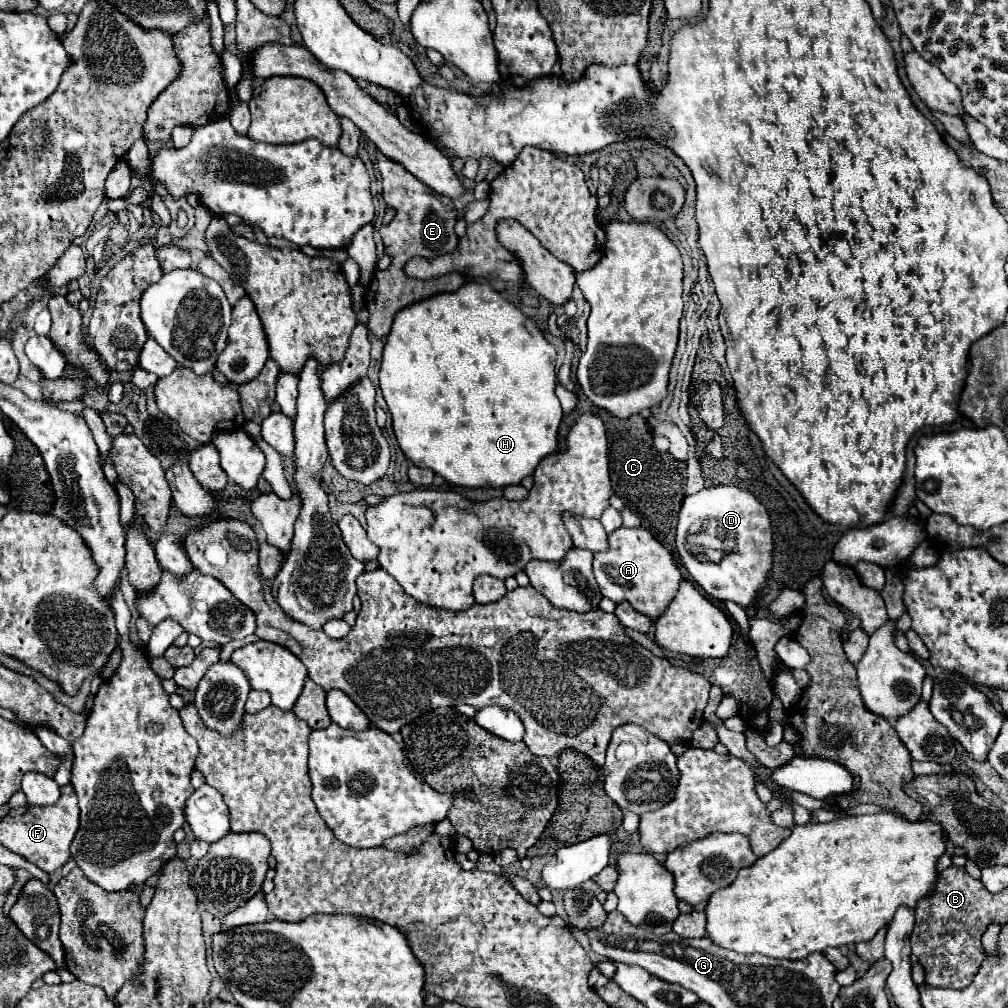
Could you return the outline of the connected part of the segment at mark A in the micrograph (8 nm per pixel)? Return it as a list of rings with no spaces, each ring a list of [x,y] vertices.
[[[620,527],[608,535],[608,541],[610,549],[606,553],[596,553],[594,557],[594,575],[600,593],[614,603],[628,601],[634,609],[656,621],[658,615],[662,615],[662,611],[674,599],[682,581],[682,573],[676,567],[672,553],[642,527]]]

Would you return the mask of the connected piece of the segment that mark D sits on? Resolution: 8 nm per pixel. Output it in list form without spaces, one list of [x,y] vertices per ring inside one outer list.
[[[718,485],[702,489],[684,499],[684,505],[680,509],[680,523],[676,529],[676,551],[692,581],[698,587],[702,587],[706,595],[710,595],[716,601],[734,601],[736,605],[750,609],[758,593],[764,589],[768,581],[768,571],[772,569],[774,543],[770,515],[766,507],[750,491],[742,487]]]

